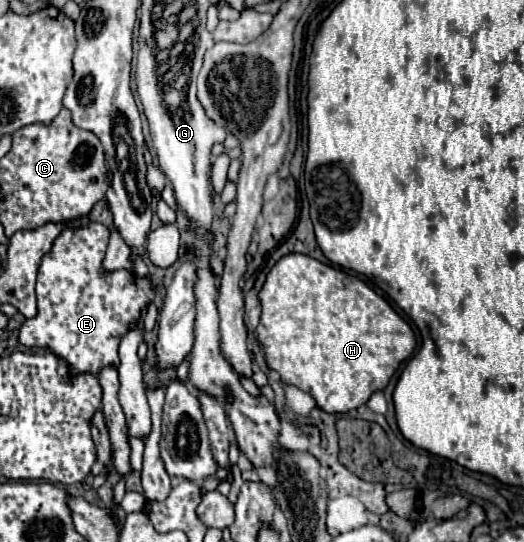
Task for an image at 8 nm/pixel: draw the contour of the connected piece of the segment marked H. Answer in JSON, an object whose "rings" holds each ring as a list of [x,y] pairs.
{"rings":[[[283,255],[267,273],[259,291],[261,325],[257,339],[263,345],[269,369],[277,371],[281,381],[309,393],[317,407],[327,413],[349,413],[369,401],[375,391],[385,389],[397,367],[411,357],[415,335],[405,319],[361,279],[325,265],[309,255]]]}

